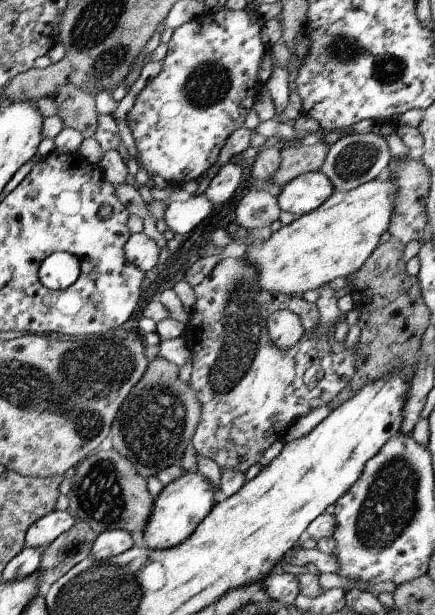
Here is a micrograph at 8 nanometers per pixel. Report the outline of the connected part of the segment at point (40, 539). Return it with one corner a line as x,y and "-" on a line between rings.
51,511
26,531
25,548
46,548
59,535
68,532
76,522
68,511

